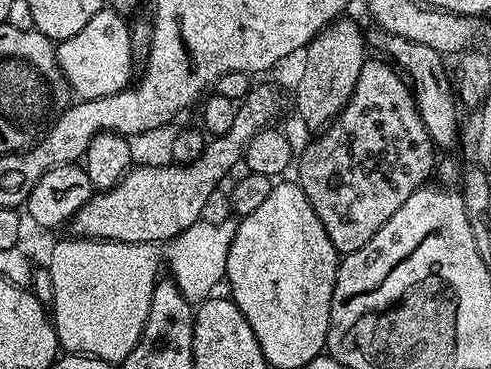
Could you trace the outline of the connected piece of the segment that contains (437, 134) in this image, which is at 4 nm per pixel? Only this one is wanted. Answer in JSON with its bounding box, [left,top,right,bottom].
[368,30,460,150]

